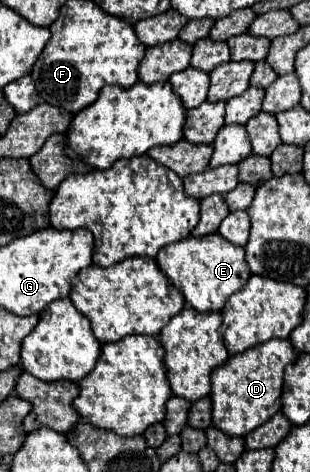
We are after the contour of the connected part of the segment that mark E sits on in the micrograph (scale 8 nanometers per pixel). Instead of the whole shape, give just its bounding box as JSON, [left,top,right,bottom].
[155,233,251,311]

